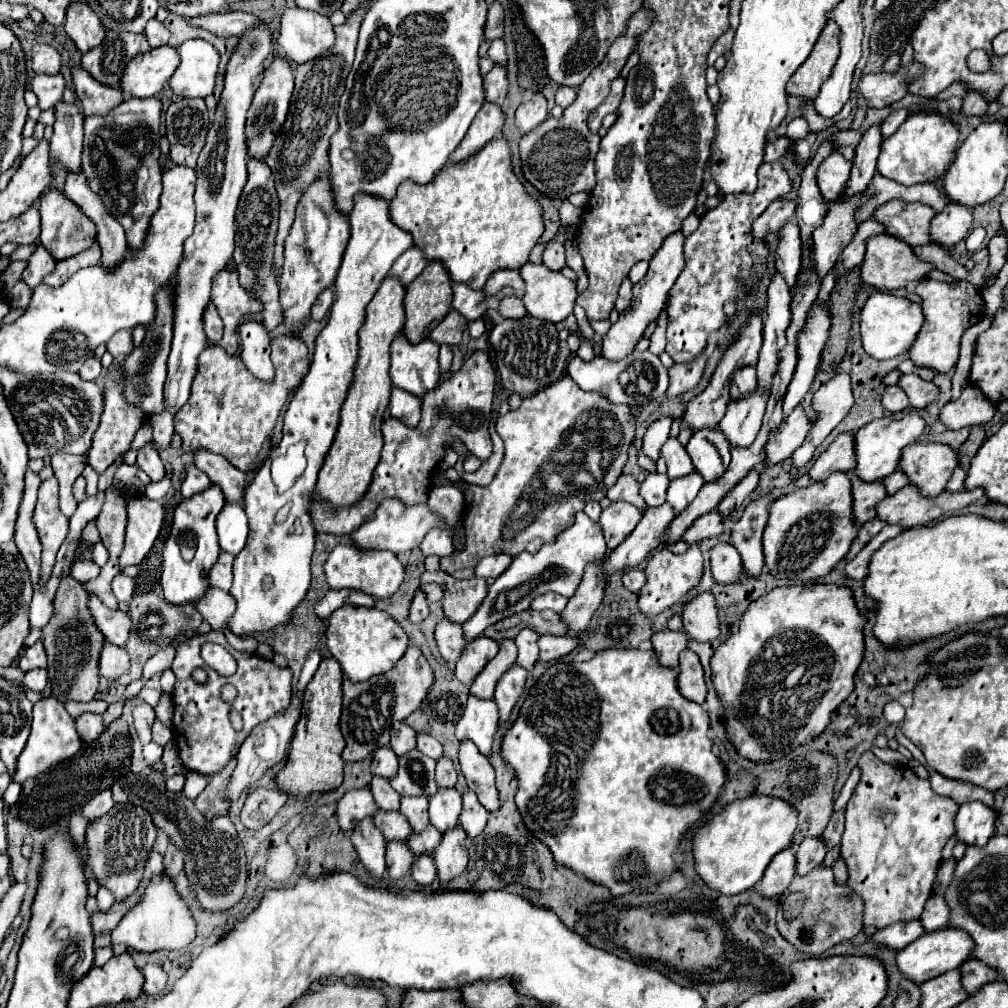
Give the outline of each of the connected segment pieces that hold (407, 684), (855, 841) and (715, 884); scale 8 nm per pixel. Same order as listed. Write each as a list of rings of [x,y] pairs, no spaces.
[[[406,649],[402,659],[384,675],[376,675],[362,683],[352,683],[350,679],[344,679],[342,691],[342,717],[340,717],[340,729],[346,739],[346,749],[342,751],[344,761],[364,761],[368,755],[372,755],[378,747],[388,745],[390,741],[390,721],[404,721],[410,713],[414,713],[422,699],[426,697],[430,685],[434,683],[432,667],[424,659],[420,649]]]
[[[872,751],[864,753],[858,761],[860,781],[852,799],[846,805],[846,829],[842,835],[842,859],[848,867],[848,885],[864,901],[864,925],[884,929],[898,921],[920,919],[924,903],[932,893],[932,883],[940,865],[940,853],[946,841],[954,835],[954,817],[958,805],[950,797],[932,791],[928,779],[920,779],[910,767],[892,767],[880,761]]]
[[[750,795],[726,805],[708,823],[696,829],[694,835],[694,869],[698,877],[718,893],[736,895],[752,889],[764,875],[776,853],[792,843],[792,833],[798,825],[798,813],[780,799]]]

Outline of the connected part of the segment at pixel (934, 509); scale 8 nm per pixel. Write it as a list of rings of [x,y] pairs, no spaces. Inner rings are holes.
[[[906,485],[898,493],[886,497],[884,501],[880,501],[880,505],[876,505],[876,513],[878,513],[878,517],[882,521],[892,523],[892,525],[896,523],[896,525],[900,525],[904,529],[910,529],[910,527],[930,527],[936,519],[940,519],[940,517],[944,517],[944,515],[948,515],[952,511],[960,511],[960,509],[968,507],[970,503],[974,503],[974,501],[978,501],[982,497],[984,497],[984,491],[982,489],[974,489],[974,491],[958,491],[958,493],[944,491],[938,497],[930,497],[928,499],[928,497],[922,497],[916,487]]]

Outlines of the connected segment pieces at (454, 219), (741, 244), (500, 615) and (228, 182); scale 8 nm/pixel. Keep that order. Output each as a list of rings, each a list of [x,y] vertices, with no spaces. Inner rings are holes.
[[[504,137],[490,141],[482,151],[464,163],[444,167],[430,183],[414,185],[404,181],[390,201],[390,219],[414,237],[414,245],[422,249],[426,261],[442,261],[448,275],[456,283],[466,283],[474,291],[482,291],[488,277],[498,269],[520,269],[544,233],[540,205],[526,195],[510,169],[510,147]]]
[[[788,151],[774,163],[764,163],[758,169],[758,189],[754,193],[726,195],[720,205],[700,219],[698,229],[686,237],[684,255],[686,267],[678,281],[670,289],[668,299],[668,329],[666,351],[676,363],[688,363],[698,357],[706,347],[706,339],[712,331],[718,331],[726,323],[722,311],[724,303],[732,301],[740,305],[744,299],[736,293],[736,275],[744,275],[744,287],[754,289],[766,269],[768,245],[752,237],[752,221],[776,199],[790,193],[790,173],[796,171],[796,155]]]
[[[576,513],[576,521],[572,527],[568,527],[566,531],[560,533],[558,541],[556,543],[550,543],[550,545],[544,545],[544,549],[540,549],[538,553],[530,555],[530,553],[520,553],[512,559],[510,567],[488,587],[488,595],[486,599],[482,601],[480,605],[480,611],[474,613],[468,621],[462,623],[462,629],[464,629],[464,637],[468,637],[468,641],[480,637],[484,633],[484,629],[488,629],[490,625],[494,625],[496,621],[504,619],[504,617],[510,617],[514,613],[520,613],[520,611],[526,611],[532,603],[534,597],[546,593],[546,591],[554,591],[554,593],[560,593],[564,597],[572,597],[582,581],[582,573],[584,573],[584,567],[594,561],[594,559],[600,559],[602,555],[606,553],[606,541],[604,541],[604,535],[600,531],[600,525],[590,521],[586,513]],[[528,583],[530,585],[530,591],[528,595],[524,595],[518,603],[514,605],[508,605],[504,603],[504,595],[520,585]]]
[[[264,21],[264,29],[252,29],[238,39],[226,71],[224,71],[224,89],[216,107],[214,123],[206,135],[206,145],[198,155],[196,165],[196,227],[194,233],[186,239],[184,261],[178,267],[176,279],[176,311],[174,311],[174,339],[172,353],[168,359],[168,379],[164,387],[164,411],[150,417],[154,431],[154,443],[160,449],[166,449],[174,437],[174,415],[190,397],[190,387],[198,369],[198,355],[206,347],[206,335],[202,329],[202,313],[210,303],[210,285],[214,275],[228,265],[228,259],[234,251],[234,213],[242,187],[246,183],[246,113],[254,95],[254,79],[262,73],[264,61],[272,55],[272,27]]]

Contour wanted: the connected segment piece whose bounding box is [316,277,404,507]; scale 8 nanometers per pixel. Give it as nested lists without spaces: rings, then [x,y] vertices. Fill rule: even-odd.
[[[386,277],[376,291],[374,299],[366,307],[366,321],[360,327],[358,333],[358,361],[354,369],[354,379],[348,391],[348,397],[342,405],[342,415],[340,415],[340,427],[336,433],[336,439],[324,459],[324,465],[318,475],[316,491],[320,497],[324,497],[332,505],[340,507],[350,507],[358,503],[370,481],[372,473],[378,465],[380,451],[382,451],[382,417],[388,407],[388,397],[392,391],[390,383],[390,343],[398,335],[398,331],[404,325],[404,287],[396,277]]]

